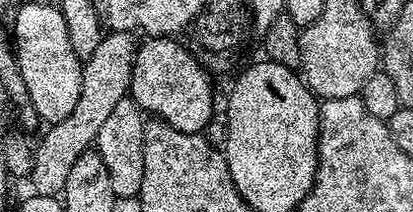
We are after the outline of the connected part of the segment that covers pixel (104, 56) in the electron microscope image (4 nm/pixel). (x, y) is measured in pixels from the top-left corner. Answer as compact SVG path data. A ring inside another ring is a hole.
M111 31L104 34L93 55L84 60L81 92L76 105L68 117L45 129L47 131L41 143L37 145L37 156L34 156L33 170L29 176L36 194L58 196L75 161L98 140L100 128L105 125L106 118L118 101L126 98L130 92L136 49L136 38L130 32Z

